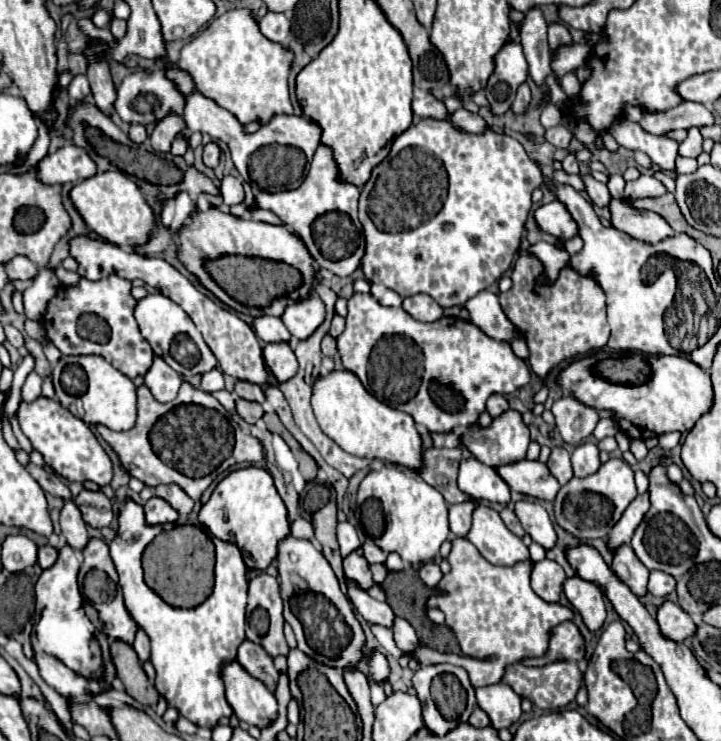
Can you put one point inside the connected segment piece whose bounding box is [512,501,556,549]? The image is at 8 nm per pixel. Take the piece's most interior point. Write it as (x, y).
(534, 519)

